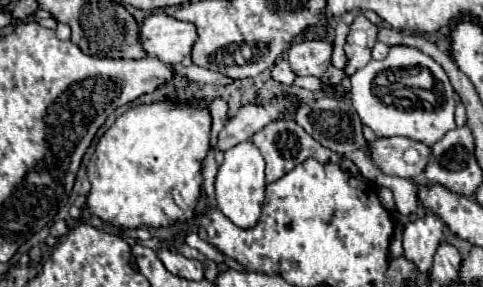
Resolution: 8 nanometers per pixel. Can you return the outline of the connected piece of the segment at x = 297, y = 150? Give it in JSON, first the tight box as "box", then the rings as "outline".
{"box":[251,120,341,182],"outline":[[[275,120],[273,124],[267,124],[259,132],[255,132],[251,140],[259,148],[259,152],[263,154],[263,158],[267,162],[267,168],[265,168],[267,182],[279,180],[283,174],[287,174],[289,170],[293,170],[297,164],[301,164],[307,158],[315,158],[321,162],[339,162],[341,160],[339,154],[323,148],[317,140],[313,140],[295,120]]]}

